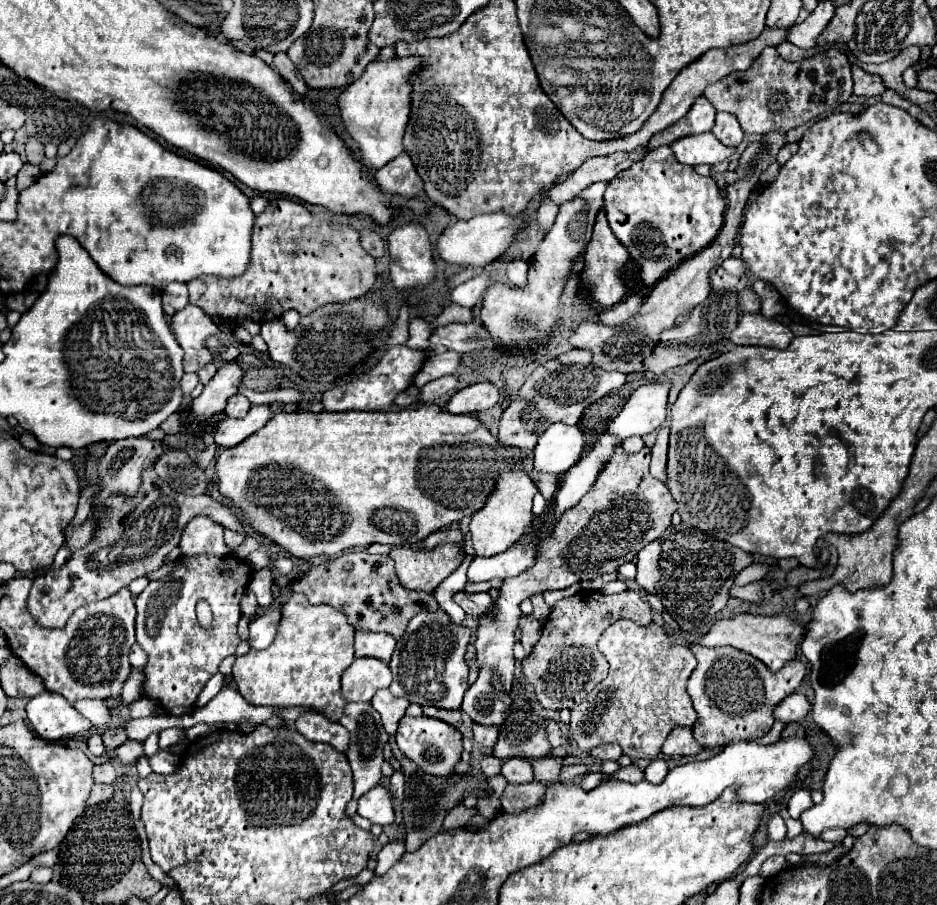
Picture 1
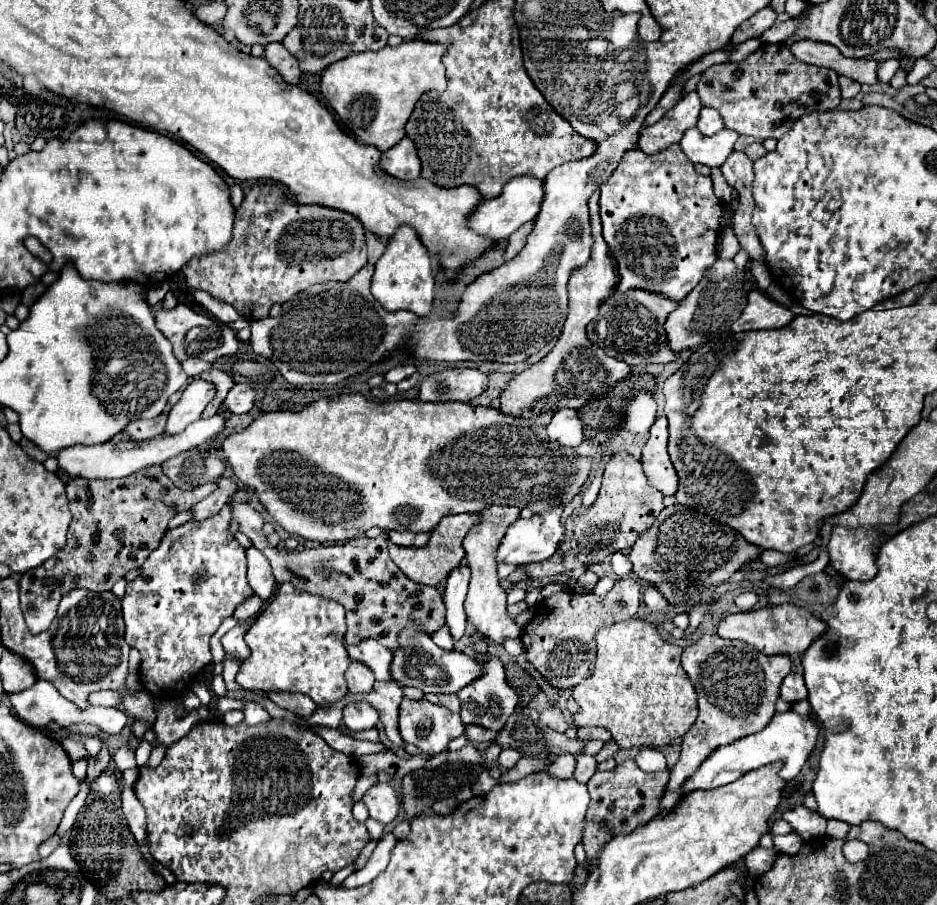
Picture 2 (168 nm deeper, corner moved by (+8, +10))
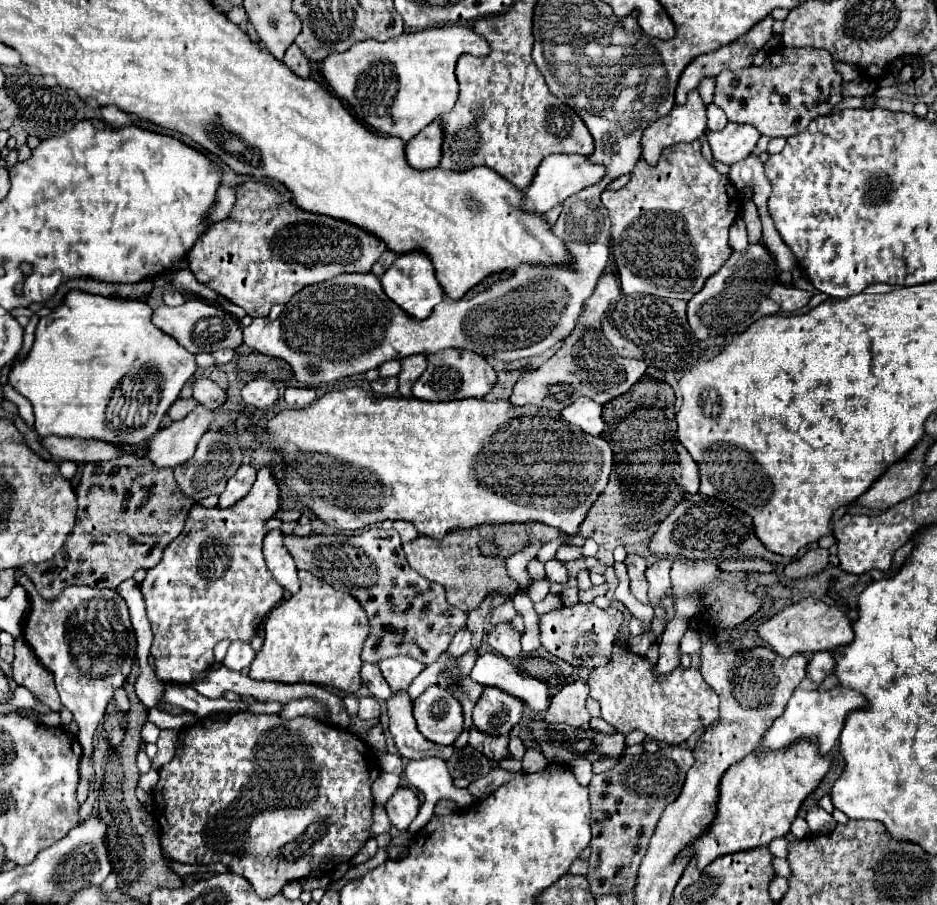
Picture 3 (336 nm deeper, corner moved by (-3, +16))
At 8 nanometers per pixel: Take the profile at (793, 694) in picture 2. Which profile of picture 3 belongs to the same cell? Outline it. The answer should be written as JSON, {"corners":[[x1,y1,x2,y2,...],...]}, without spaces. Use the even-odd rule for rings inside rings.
{"corners":[[815,652,809,666,807,666,807,676,815,682,823,682,825,676,829,676,835,668,835,658,831,652]]}

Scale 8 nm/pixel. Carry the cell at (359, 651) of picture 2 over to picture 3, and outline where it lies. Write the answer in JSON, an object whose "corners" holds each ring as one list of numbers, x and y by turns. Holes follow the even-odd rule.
{"corners":[[395,656,395,658,381,660,379,668,393,692,405,692,409,688,409,684,413,682,413,678,419,676,425,666,419,664,417,660]]}

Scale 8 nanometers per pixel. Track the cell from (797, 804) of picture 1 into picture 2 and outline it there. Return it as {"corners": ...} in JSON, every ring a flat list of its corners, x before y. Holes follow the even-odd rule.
{"corners":[[794,806,782,812,782,818,794,828,794,832,798,832,804,840,812,840,812,838,820,838,826,834,826,820,818,814,808,810,806,806]]}

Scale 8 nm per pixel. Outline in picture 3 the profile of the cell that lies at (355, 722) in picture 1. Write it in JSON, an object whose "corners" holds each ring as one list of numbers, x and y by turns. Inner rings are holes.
{"corners":[[361,696,359,698,357,716,361,720,375,720,375,718,379,718,379,714,381,714,381,710,379,710,379,702,375,698,371,698,371,696]]}

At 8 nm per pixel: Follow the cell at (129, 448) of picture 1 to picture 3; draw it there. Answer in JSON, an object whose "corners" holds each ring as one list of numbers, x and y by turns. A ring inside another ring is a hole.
{"corners":[[193,396,187,398,187,400,179,398,179,400,169,408,169,418,171,418,171,420,183,420,189,412,195,410,195,406,197,406,197,400,195,400]]}

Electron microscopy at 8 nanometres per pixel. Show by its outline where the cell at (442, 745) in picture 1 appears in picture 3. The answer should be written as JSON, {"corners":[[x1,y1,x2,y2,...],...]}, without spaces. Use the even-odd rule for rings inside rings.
{"corners":[[431,686,413,704,413,716,419,732,443,746,451,746,463,732,461,704,449,694,449,690]]}

